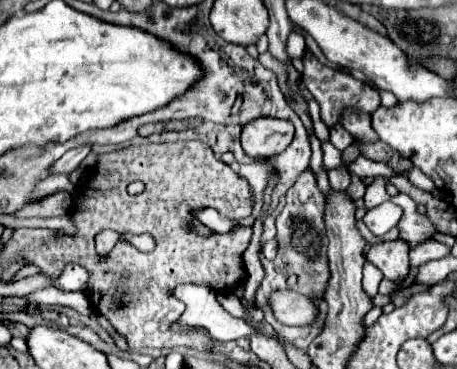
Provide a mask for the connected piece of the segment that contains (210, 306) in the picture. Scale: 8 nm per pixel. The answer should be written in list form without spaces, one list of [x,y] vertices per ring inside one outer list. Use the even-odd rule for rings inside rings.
[[[179,285],[173,293],[186,305],[185,313],[179,317],[179,321],[171,325],[173,333],[193,325],[205,327],[211,333],[211,337],[219,341],[233,341],[233,339],[249,337],[255,333],[253,325],[227,313],[217,301],[215,293],[209,291],[207,287]]]

